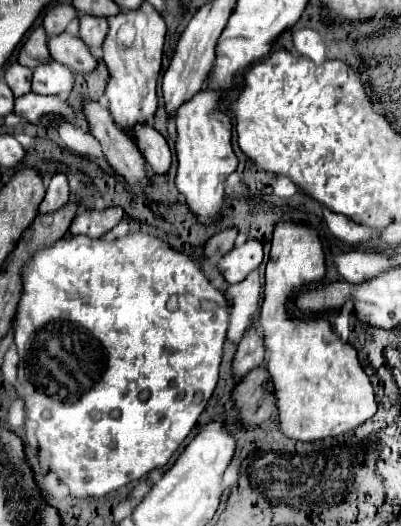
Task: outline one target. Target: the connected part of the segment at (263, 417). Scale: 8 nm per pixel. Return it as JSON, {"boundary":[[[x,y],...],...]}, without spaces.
{"boundary":[[[264,362],[242,378],[234,390],[234,400],[242,414],[242,422],[248,428],[260,426],[274,414],[276,396],[272,392],[272,380]]]}

